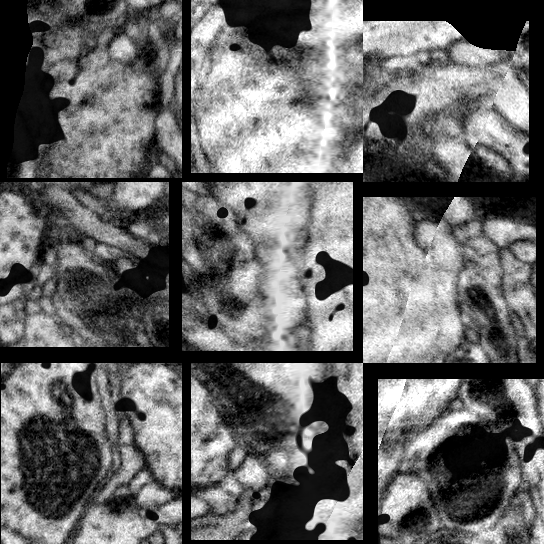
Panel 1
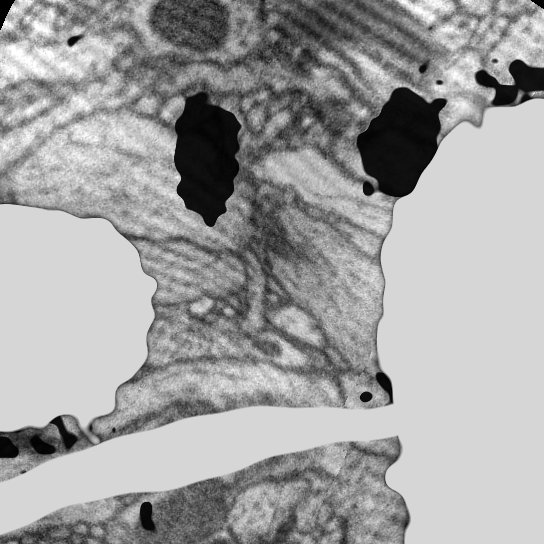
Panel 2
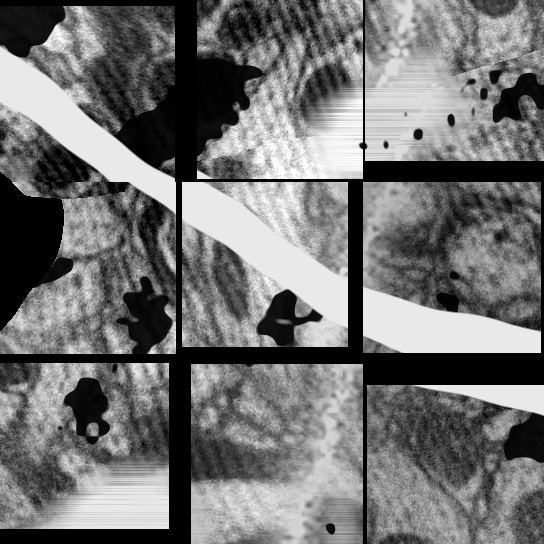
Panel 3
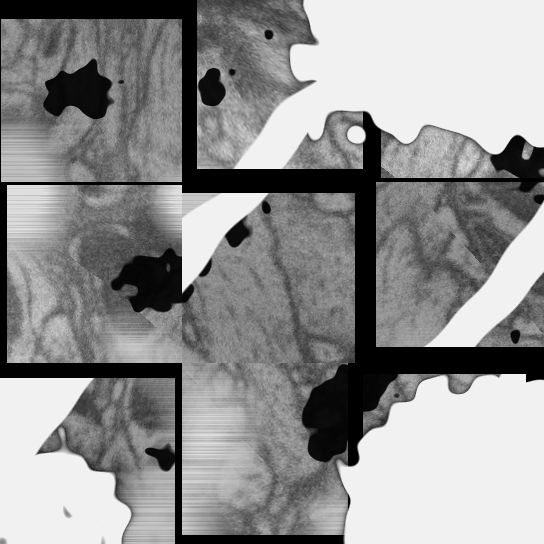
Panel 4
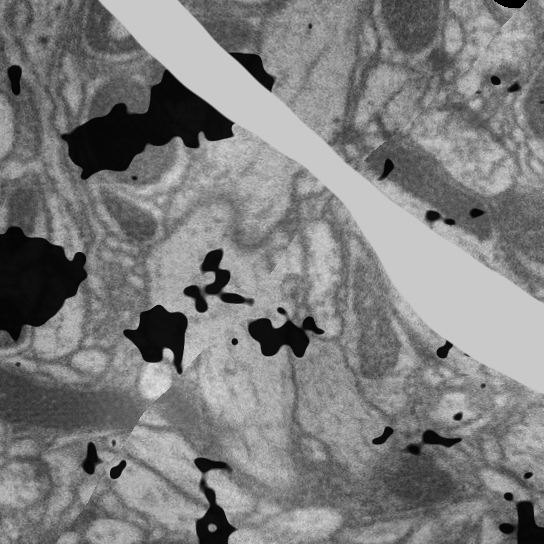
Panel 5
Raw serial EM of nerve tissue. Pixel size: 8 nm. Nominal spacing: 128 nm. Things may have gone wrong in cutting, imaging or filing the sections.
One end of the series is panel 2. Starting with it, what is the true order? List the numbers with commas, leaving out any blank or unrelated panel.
2, 4, 5, 1, 3

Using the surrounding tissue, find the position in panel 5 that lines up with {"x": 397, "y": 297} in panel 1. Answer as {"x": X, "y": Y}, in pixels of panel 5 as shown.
{"x": 197, "y": 319}

